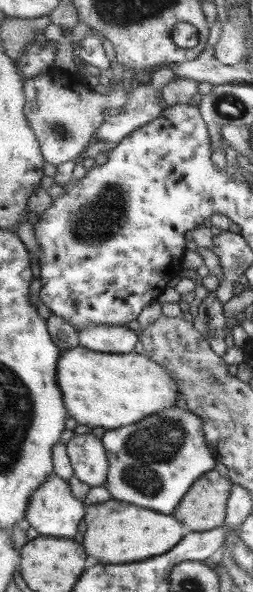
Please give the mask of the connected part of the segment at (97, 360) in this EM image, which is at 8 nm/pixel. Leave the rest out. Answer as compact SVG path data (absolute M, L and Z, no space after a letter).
M85 347L61 352L61 360L58 367L58 384L65 396L66 410L69 416L78 420L79 424L92 428L105 428L116 430L118 427L130 427L144 421L146 417L158 415L166 409L172 409L178 404L178 396L181 390L170 371L158 361L144 356L144 352L136 354L100 353Z

